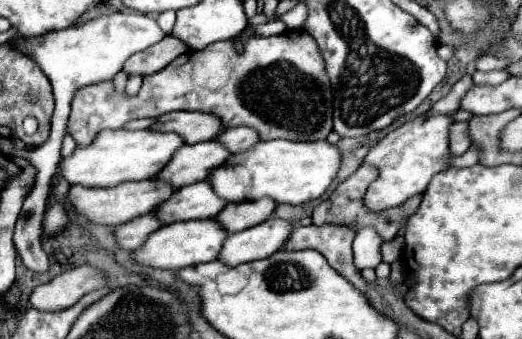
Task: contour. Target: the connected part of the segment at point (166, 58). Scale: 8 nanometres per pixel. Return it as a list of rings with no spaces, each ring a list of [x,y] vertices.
[[[165,37],[163,41],[151,45],[149,49],[135,53],[127,59],[123,71],[127,75],[153,75],[157,71],[161,71],[163,67],[167,67],[173,59],[177,59],[179,55],[183,55],[189,47],[183,45],[183,41],[179,41],[177,37]]]

